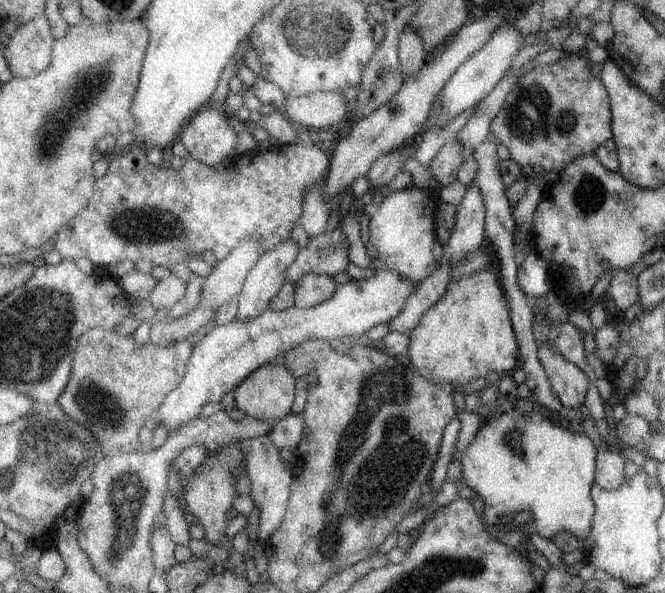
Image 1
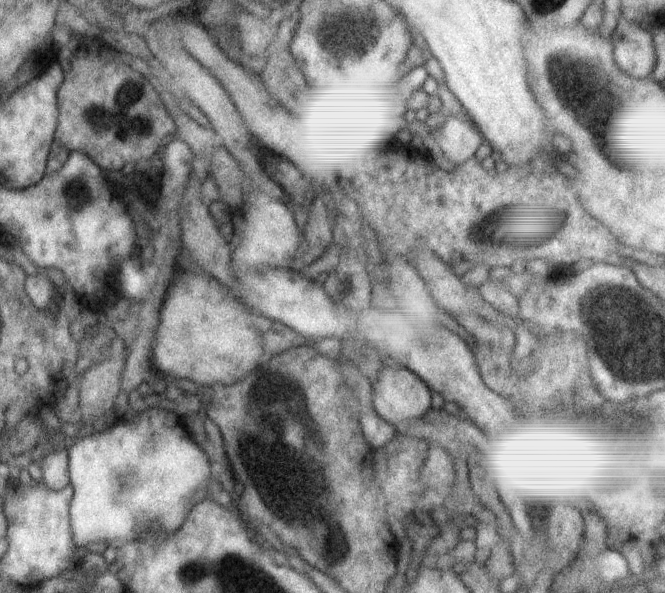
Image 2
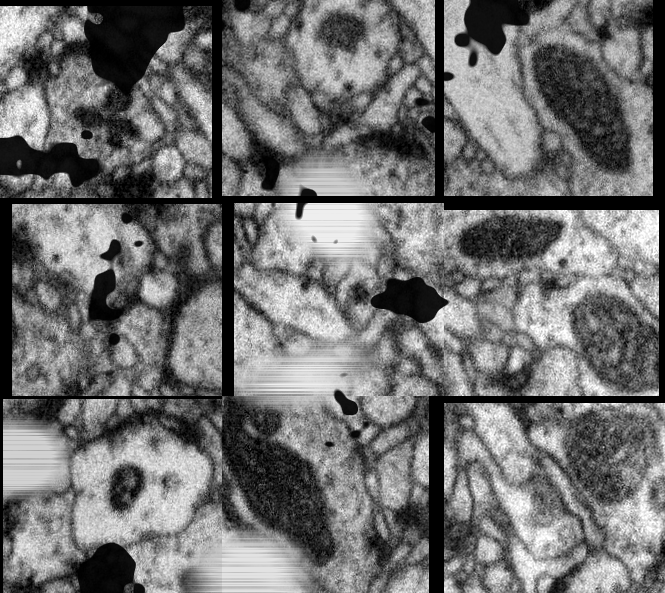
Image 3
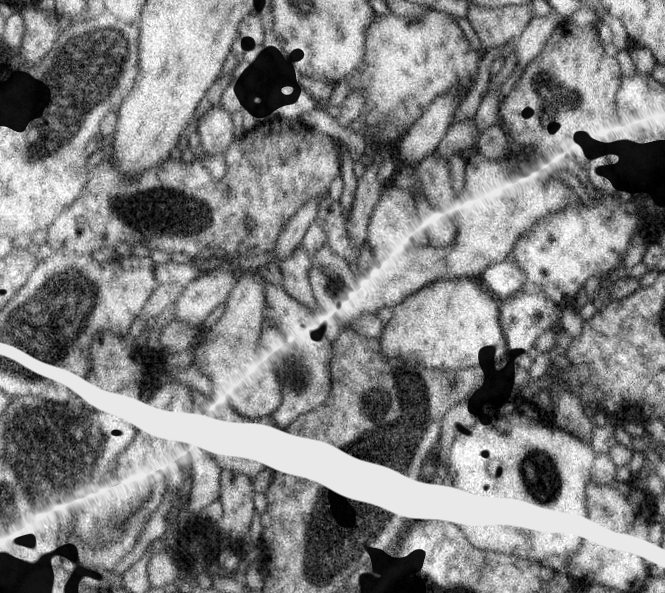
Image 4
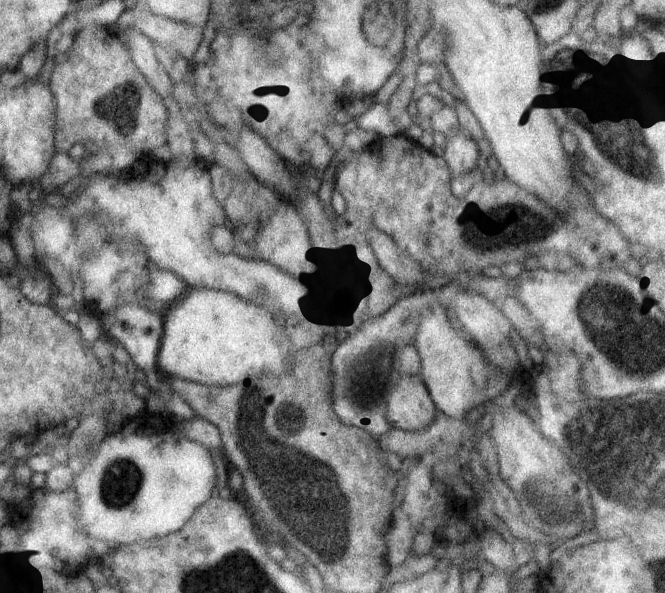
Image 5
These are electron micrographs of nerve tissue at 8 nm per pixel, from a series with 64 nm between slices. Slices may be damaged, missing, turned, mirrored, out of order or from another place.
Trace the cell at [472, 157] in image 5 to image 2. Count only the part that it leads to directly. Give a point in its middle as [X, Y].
[457, 139]

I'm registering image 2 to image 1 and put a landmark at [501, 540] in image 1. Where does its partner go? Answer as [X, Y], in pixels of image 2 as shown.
[163, 540]

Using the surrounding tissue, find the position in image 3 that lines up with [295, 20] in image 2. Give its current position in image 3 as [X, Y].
[286, 17]

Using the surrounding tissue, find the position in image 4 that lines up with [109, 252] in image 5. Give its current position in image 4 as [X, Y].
[550, 249]

